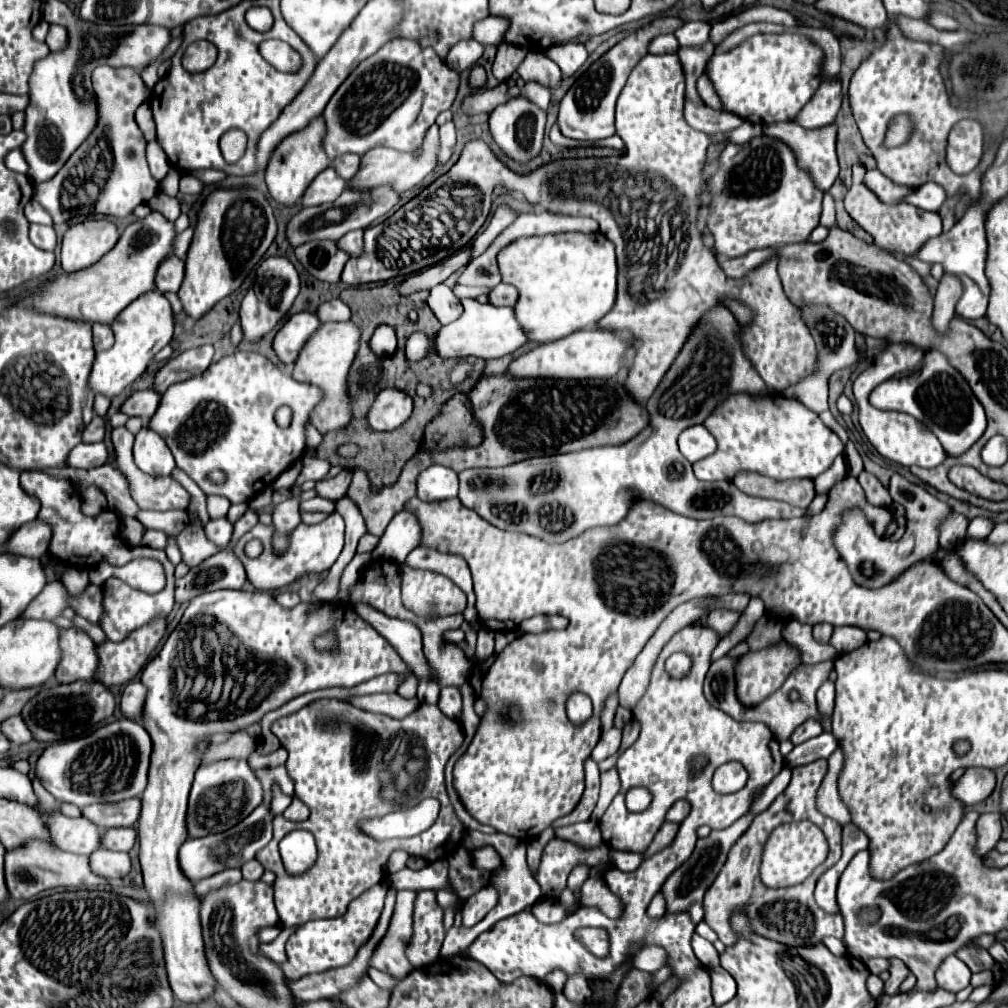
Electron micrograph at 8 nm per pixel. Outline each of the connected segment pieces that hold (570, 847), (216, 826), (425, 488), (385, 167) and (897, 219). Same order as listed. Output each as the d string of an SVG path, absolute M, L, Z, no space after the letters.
M553 837L543 851L539 871L535 875L541 885L541 893L547 899L557 901L559 893L567 887L567 877L579 863L601 865L609 861L609 847L601 845L599 849L579 849L571 841Z
M225 759L199 767L187 805L187 835L191 839L211 833L223 833L243 821L263 801L263 789L245 759Z
M431 465L417 477L417 497L423 501L443 501L457 497L457 473L443 465Z
M433 125L427 131L421 149L423 149L421 157L413 157L413 153L399 153L399 151L387 149L387 147L375 147L375 149L367 151L361 157L361 165L359 165L359 171L355 173L355 177L351 181L347 181L347 187L351 187L351 189L375 189L375 187L381 187L381 185L391 185L393 191L403 193L403 191L419 185L435 169L435 155L439 151L437 125Z
M861 163L853 165L853 183L847 191L847 213L867 231L873 235L875 243L887 251L895 251L895 255L915 255L919 245L927 239L941 235L941 217L933 211L923 211L909 203L887 205L879 201L879 197L865 185L865 167Z

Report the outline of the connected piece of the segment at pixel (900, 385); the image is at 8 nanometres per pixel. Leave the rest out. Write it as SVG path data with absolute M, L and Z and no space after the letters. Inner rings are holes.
M939 351L925 353L925 367L921 369L919 375L913 373L903 379L889 379L875 387L869 401L877 409L903 411L913 415L917 421L921 421L935 433L935 437L941 441L943 449L951 457L967 451L983 435L987 427L985 411L977 397L971 393L971 387Z

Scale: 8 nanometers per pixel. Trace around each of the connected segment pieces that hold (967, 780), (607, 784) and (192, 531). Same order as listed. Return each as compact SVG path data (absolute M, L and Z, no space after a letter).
M969 767L965 775L955 783L953 795L965 805L975 805L985 801L995 789L995 773L983 767Z
M611 767L609 771L601 773L601 797L599 797L599 803L595 806L590 820L599 821L607 807L609 807L609 801L611 801L619 791L621 791L621 781L619 781L617 769Z
M187 525L177 535L177 543L183 553L183 561L189 567L199 565L205 557L211 557L213 553L219 551L219 547L215 547L215 545L211 545L211 541L207 541L203 527L199 527L199 525Z

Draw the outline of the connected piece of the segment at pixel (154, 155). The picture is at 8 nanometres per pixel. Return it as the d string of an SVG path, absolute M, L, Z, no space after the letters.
M151 141L151 143L147 145L147 161L149 161L151 175L153 175L157 181L161 181L161 179L167 175L167 171L171 169L171 165L169 165L169 161L167 161L167 155L163 153L163 149L159 149L157 141Z

